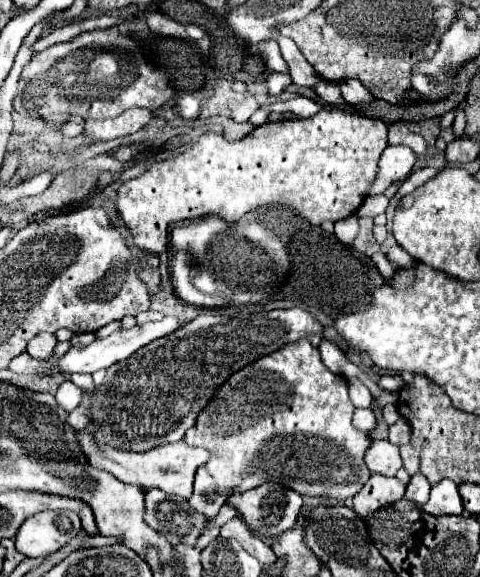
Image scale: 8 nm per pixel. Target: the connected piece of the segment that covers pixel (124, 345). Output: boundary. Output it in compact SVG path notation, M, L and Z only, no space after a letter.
M166 315L164 319L160 321L148 321L148 323L142 323L142 325L134 325L130 329L118 329L114 331L112 335L104 337L104 339L96 339L92 343L88 343L86 347L72 347L66 355L62 355L58 361L56 361L56 371L62 373L62 375L70 375L70 373L94 373L98 369L106 369L114 363L120 363L124 359L128 359L134 351L138 351L140 347L148 345L150 341L154 339L160 339L164 335L170 335L174 333L176 329L180 329L184 325L184 321L172 317L172 315Z

